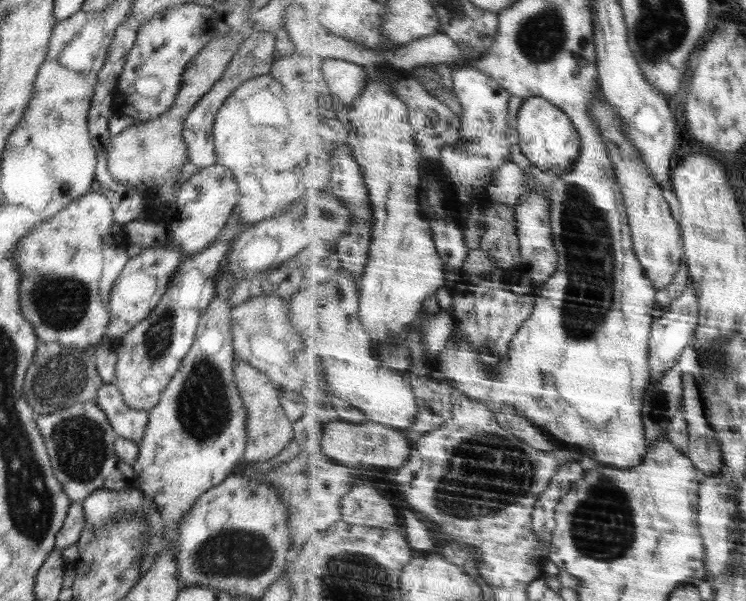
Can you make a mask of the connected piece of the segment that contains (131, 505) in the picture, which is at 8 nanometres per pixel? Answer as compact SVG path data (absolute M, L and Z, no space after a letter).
M99 489L92 492L81 504L86 514L85 522L98 529L102 524L117 518L119 514L138 511L145 494L140 490L110 491Z

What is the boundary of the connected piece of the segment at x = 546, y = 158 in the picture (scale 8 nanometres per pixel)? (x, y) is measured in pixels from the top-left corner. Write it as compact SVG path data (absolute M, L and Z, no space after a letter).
M543 96L526 99L519 114L518 132L521 136L519 146L529 160L556 176L570 171L582 154L581 133L574 126L572 117L565 109Z

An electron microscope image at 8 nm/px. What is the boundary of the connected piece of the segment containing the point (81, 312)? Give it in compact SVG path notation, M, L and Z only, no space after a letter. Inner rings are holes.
M88 191L72 200L53 217L44 219L36 227L21 238L15 248L13 257L18 263L21 277L19 280L20 312L30 321L38 340L58 342L64 346L85 349L94 342L97 346L107 331L109 296L108 288L112 288L120 271L124 269L128 256L128 240L122 226L114 222L111 202L102 193ZM94 320L94 336L88 332L88 324Z

